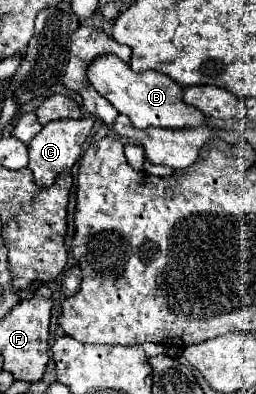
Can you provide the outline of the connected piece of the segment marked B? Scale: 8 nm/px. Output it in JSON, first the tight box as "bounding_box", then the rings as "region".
{"bounding_box":[88,55,216,129],"region":[[[102,55],[98,59],[92,61],[92,65],[88,67],[88,81],[90,85],[100,93],[104,95],[114,107],[118,113],[124,113],[130,117],[130,121],[134,123],[136,129],[146,129],[146,127],[166,127],[166,129],[188,129],[188,127],[210,127],[210,129],[216,129],[214,125],[208,123],[206,115],[190,105],[186,105],[182,101],[182,87],[178,83],[174,83],[170,77],[158,73],[158,71],[144,71],[144,73],[134,73],[122,59],[118,59],[116,55]]]}

